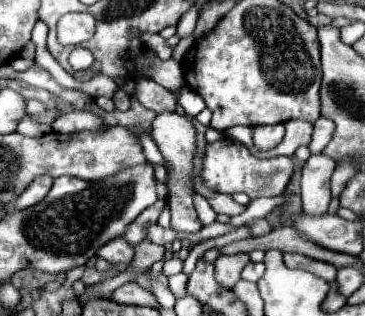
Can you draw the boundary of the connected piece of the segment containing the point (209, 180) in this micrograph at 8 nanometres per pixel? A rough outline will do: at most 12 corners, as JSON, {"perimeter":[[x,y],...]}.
{"perimeter":[[233,138],[207,144],[201,178],[219,194],[283,194],[287,156],[255,158]]}

